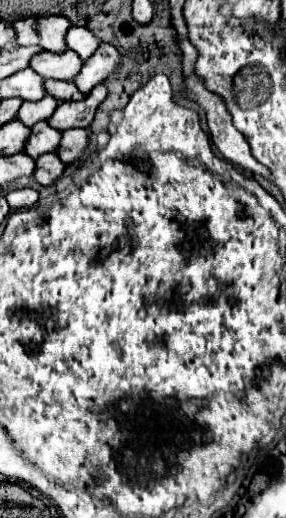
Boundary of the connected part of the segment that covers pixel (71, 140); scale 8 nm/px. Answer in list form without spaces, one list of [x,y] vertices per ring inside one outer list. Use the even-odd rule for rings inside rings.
[[[69,128],[69,130],[61,132],[61,144],[55,154],[61,156],[61,160],[65,160],[65,164],[71,164],[83,154],[85,146],[87,146],[87,130]]]

